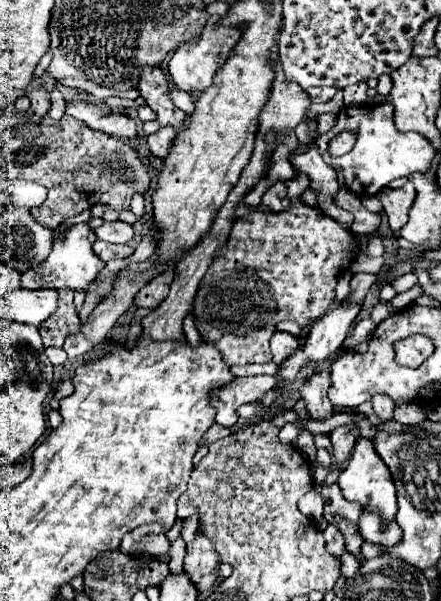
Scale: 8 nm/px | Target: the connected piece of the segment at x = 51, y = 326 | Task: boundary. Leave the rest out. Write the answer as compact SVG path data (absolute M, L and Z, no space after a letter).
M58 290L58 310L40 326L44 346L62 346L64 340L80 332L82 324L72 304L72 290Z

